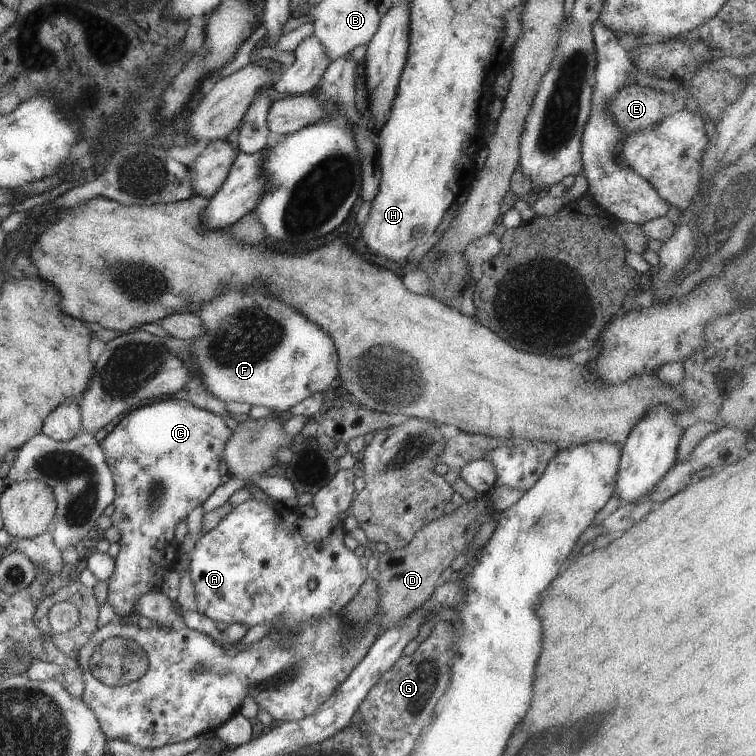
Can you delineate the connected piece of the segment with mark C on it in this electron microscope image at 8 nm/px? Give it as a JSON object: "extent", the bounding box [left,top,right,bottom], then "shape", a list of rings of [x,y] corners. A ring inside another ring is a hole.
{"extent":[101,398,232,620],"shape":[[[166,398],[126,412],[118,426],[101,442],[115,482],[115,510],[110,520],[122,534],[115,569],[107,580],[107,602],[116,612],[116,619],[121,620],[137,612],[136,600],[140,596],[152,591],[160,592],[164,575],[174,567],[179,557],[179,545],[174,542],[177,524],[186,521],[194,508],[202,505],[218,486],[230,480],[232,474],[224,458],[224,448],[232,432],[221,416],[188,402]]]}

